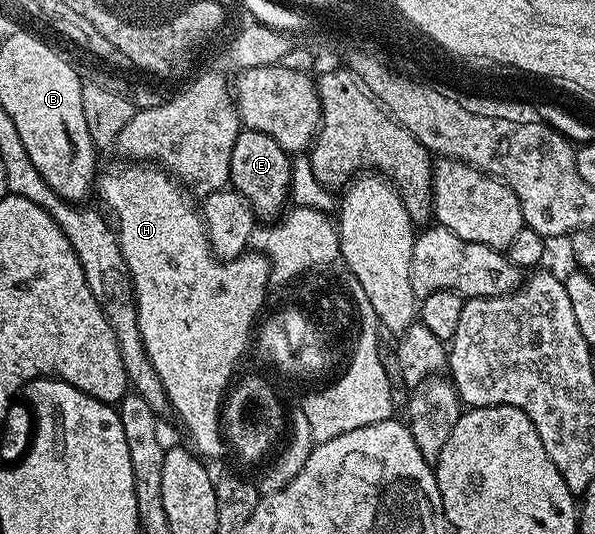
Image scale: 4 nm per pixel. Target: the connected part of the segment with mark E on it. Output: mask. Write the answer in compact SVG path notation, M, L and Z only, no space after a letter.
M244 128L233 143L233 157L229 159L231 172L230 188L240 193L255 210L259 219L275 219L284 212L287 201L287 188L291 185L292 158L269 135L261 131Z

